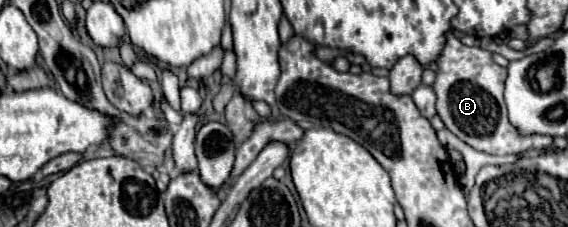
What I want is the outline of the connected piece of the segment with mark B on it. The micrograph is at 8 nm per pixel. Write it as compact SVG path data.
M452 31L444 33L446 37L446 45L440 53L438 59L438 71L436 71L436 81L434 81L434 91L436 91L436 109L438 115L442 117L444 125L464 143L468 143L470 147L490 153L490 155L510 155L510 153L524 153L530 149L546 149L552 145L552 137L548 135L522 135L506 117L506 105L502 99L502 89L504 89L504 81L506 81L506 67L500 67L492 61L492 53L484 51L480 47L466 47L462 45Z

